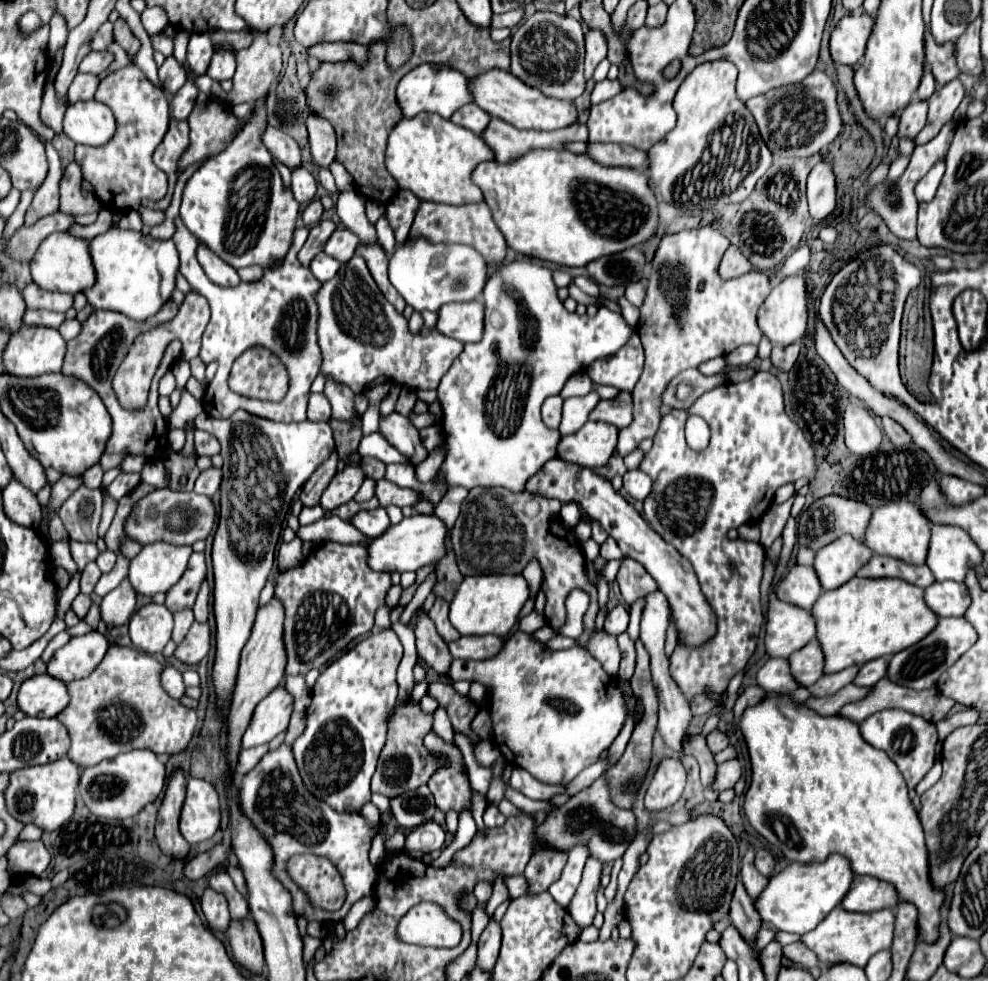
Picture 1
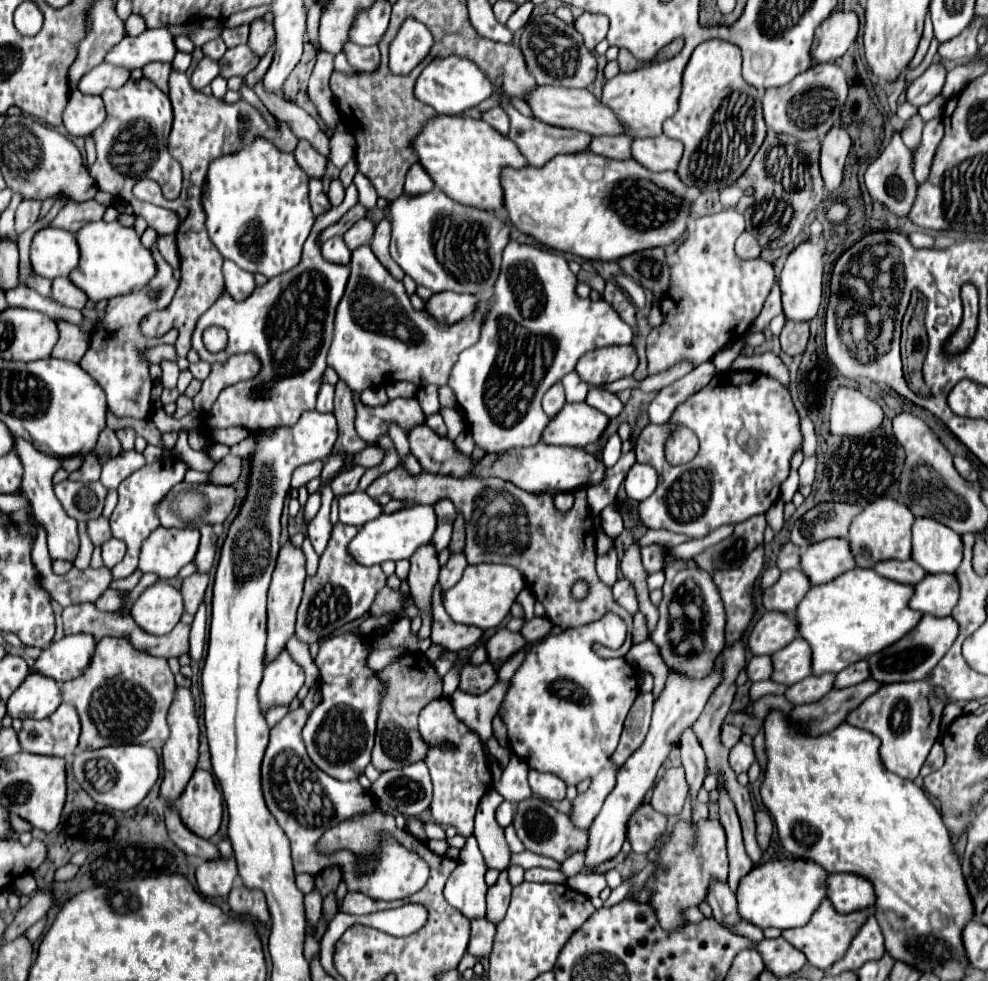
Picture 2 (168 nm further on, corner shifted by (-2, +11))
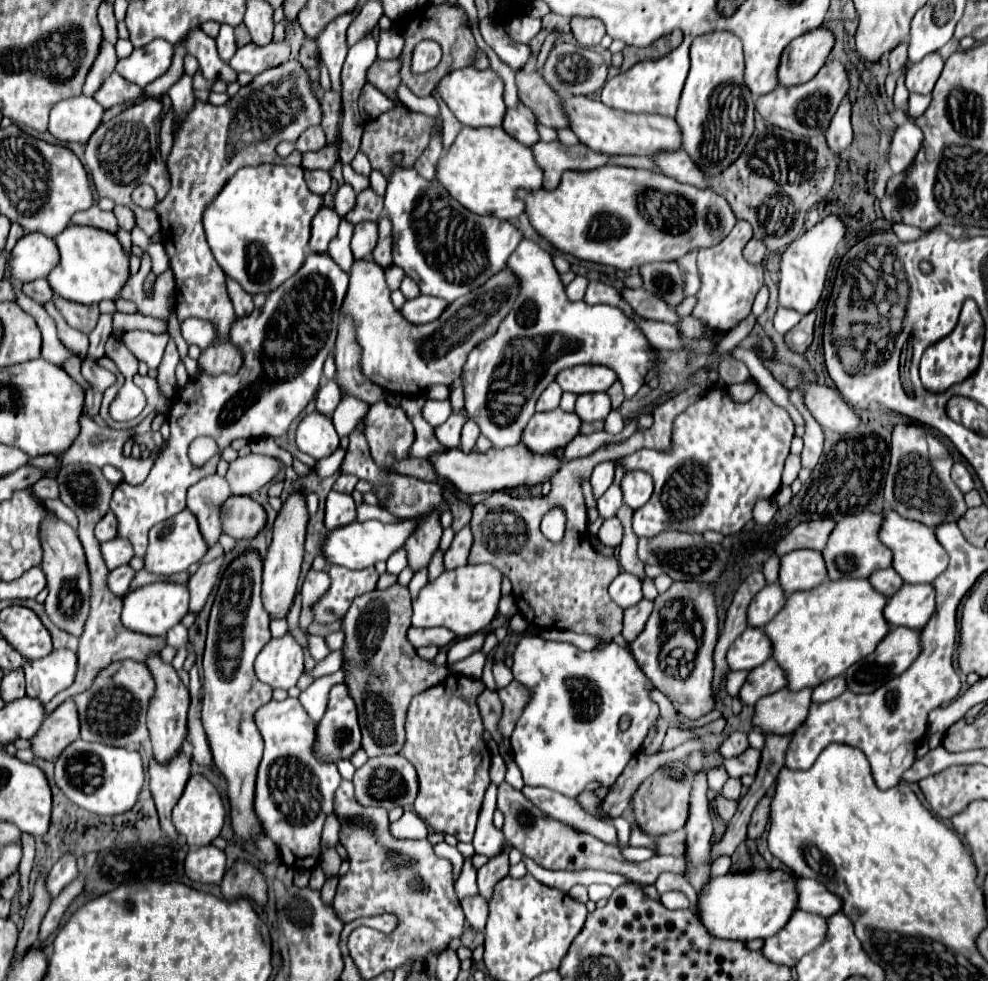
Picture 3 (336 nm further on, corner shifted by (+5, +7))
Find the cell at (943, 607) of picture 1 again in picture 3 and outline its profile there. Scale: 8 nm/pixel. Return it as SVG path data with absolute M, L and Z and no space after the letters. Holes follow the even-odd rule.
M902 585L884 607L884 619L892 627L908 627L920 631L936 609L934 587Z

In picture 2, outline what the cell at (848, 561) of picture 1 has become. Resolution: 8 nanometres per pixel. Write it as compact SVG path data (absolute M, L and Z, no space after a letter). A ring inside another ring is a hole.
M829 539L817 545L809 545L801 555L801 569L813 585L829 583L845 571L857 567L847 539Z

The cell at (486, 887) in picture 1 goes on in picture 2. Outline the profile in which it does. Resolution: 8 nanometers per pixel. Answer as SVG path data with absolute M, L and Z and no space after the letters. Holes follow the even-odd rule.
M491 789L481 799L481 805L479 805L477 817L475 817L475 837L479 841L479 849L485 857L487 869L505 869L509 863L511 851L505 843L503 827L499 827L495 821L495 809L499 807L501 801L503 801L503 797L495 789Z

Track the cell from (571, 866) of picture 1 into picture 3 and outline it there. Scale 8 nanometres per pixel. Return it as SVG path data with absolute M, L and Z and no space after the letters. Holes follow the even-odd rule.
M526 629L514 651L512 673L516 681L524 683L532 691L532 699L510 737L514 761L522 771L524 783L530 787L546 787L564 793L566 797L578 797L592 779L600 781L602 785L612 785L628 761L640 753L648 729L658 717L658 705L650 699L654 685L650 685L648 677L638 669L630 649L620 647L618 643L610 643L598 651L586 653L572 643L548 641ZM622 715L632 717L632 723L626 731L620 731L618 727Z

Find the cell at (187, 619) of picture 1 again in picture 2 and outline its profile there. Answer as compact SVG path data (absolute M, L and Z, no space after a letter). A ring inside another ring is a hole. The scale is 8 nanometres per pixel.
M193 573L191 577L187 577L181 585L181 595L183 595L183 609L189 615L195 615L199 603L203 601L205 589L209 583L209 575L207 573Z

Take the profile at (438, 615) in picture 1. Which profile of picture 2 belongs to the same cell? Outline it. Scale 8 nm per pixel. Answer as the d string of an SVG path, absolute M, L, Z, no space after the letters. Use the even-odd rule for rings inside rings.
M457 553L457 555L451 555L449 557L447 565L439 573L439 585L441 585L441 591L443 593L461 579L465 567L467 567L467 561L465 561L465 555L463 553Z

